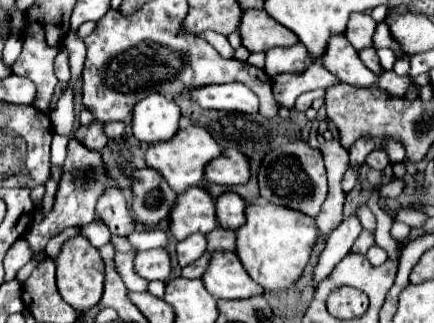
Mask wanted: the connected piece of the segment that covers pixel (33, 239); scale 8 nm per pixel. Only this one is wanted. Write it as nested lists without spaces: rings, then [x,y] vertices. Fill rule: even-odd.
[[[71,138],[69,148],[67,148],[65,164],[61,166],[61,180],[59,180],[59,188],[57,188],[57,194],[55,194],[55,204],[49,210],[49,214],[45,216],[45,220],[41,224],[31,224],[29,232],[25,234],[25,240],[31,244],[33,256],[37,256],[39,262],[45,260],[45,244],[53,236],[57,236],[59,232],[63,232],[69,226],[89,224],[95,218],[95,204],[97,204],[97,200],[105,194],[105,190],[109,186],[119,188],[119,184],[113,178],[109,178],[107,168],[105,168],[105,164],[101,160],[101,152],[89,150],[77,138]],[[57,200],[63,200],[63,202],[67,200],[69,204],[57,204]]]

